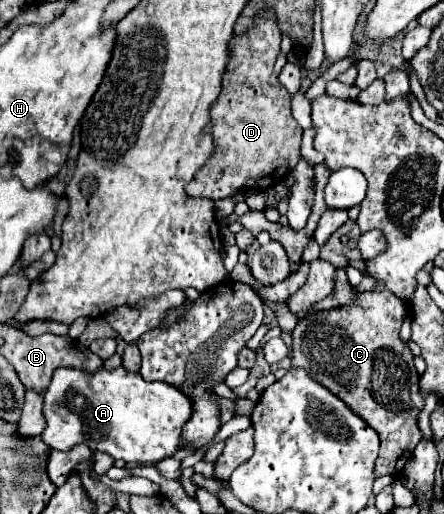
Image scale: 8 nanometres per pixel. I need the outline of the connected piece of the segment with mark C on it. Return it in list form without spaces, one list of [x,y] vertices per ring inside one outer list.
[[[363,292],[355,304],[315,312],[303,320],[297,322],[297,328],[293,332],[293,350],[291,350],[291,366],[303,366],[309,370],[313,380],[329,388],[333,394],[337,394],[347,406],[359,414],[369,426],[373,426],[379,432],[381,438],[381,452],[375,464],[375,474],[393,474],[399,476],[403,472],[406,462],[411,457],[417,442],[423,438],[423,432],[419,430],[417,418],[423,410],[423,398],[419,396],[419,374],[413,366],[413,354],[409,346],[399,338],[401,324],[405,320],[405,302],[399,302],[399,298],[391,292]]]

